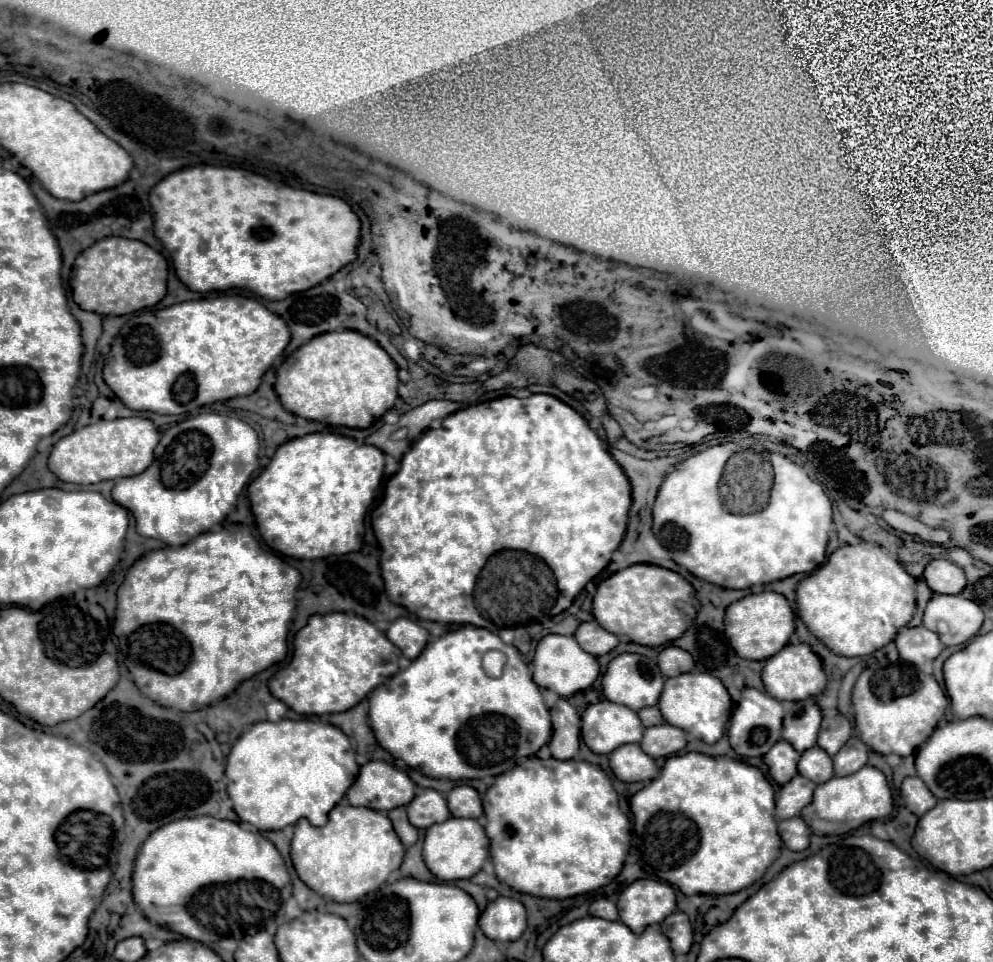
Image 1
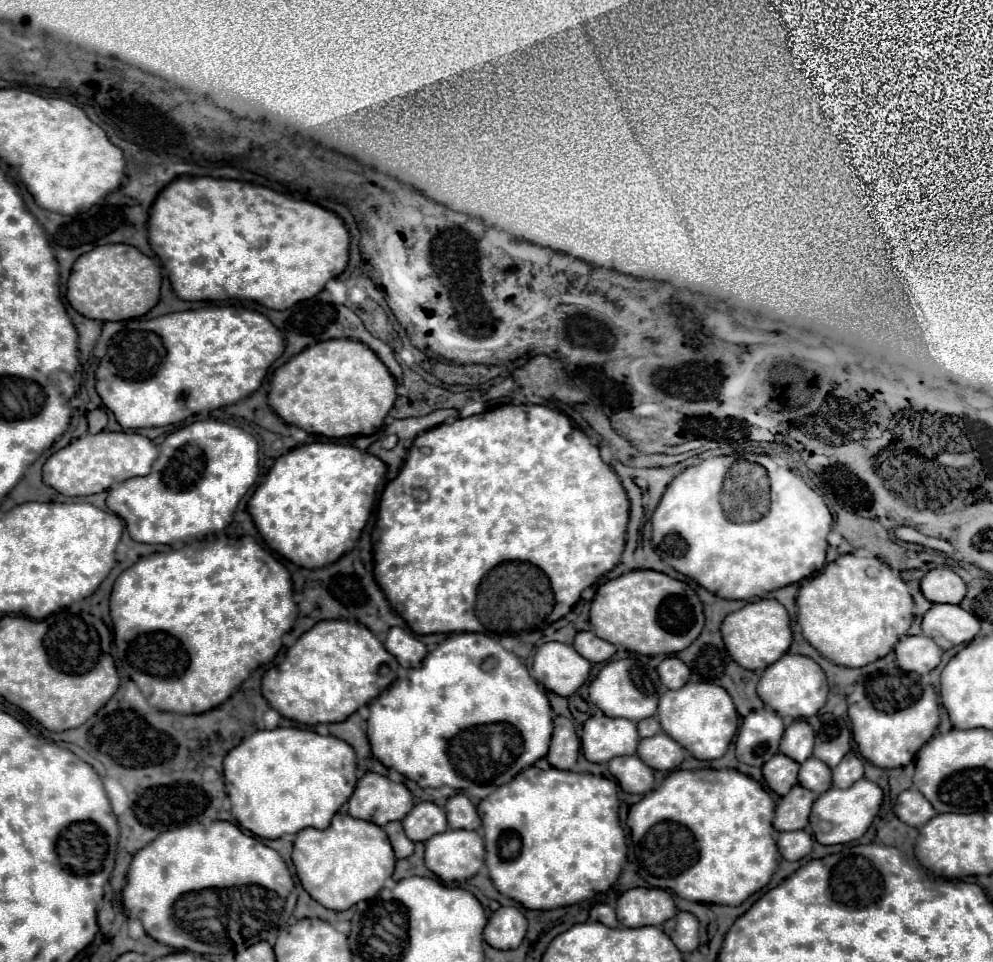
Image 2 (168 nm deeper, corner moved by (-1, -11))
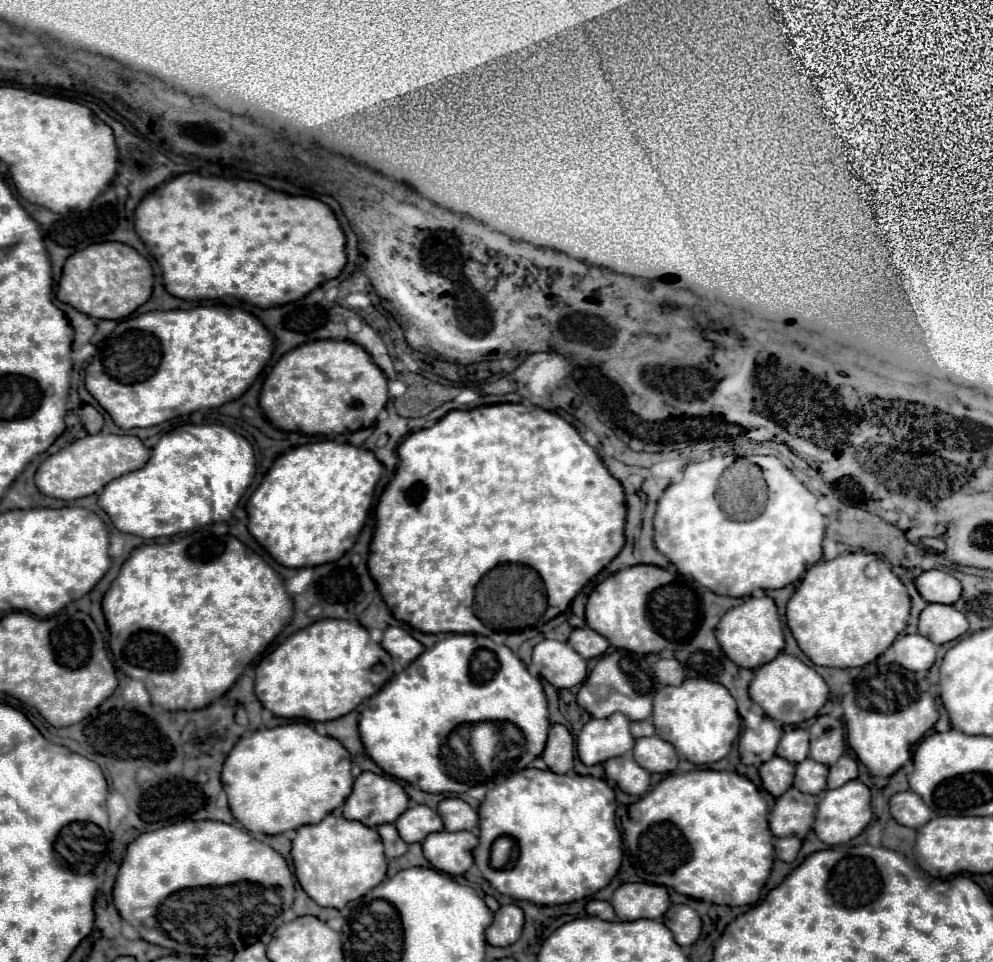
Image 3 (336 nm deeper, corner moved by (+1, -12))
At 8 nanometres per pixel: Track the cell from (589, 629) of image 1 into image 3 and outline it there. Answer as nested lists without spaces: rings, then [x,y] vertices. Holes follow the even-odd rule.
[[[584,626],[584,628],[576,628],[570,634],[570,646],[586,660],[602,656],[608,650],[608,640],[604,636],[600,636],[598,632],[594,632],[592,628]]]

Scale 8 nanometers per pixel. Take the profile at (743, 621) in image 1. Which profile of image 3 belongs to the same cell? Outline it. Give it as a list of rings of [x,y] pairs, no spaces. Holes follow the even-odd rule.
[[[746,598],[740,606],[728,610],[716,626],[716,638],[724,650],[724,654],[742,668],[760,668],[778,656],[784,650],[784,632],[782,622],[772,598]]]

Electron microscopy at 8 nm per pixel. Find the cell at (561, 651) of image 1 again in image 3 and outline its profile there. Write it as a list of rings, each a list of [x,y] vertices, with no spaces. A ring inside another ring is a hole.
[[[542,640],[536,644],[532,664],[540,670],[540,676],[558,690],[582,684],[588,674],[586,660],[578,656],[568,642],[558,640]]]

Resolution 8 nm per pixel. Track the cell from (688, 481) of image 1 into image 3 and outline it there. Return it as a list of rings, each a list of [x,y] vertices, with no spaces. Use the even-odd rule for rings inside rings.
[[[734,456],[710,458],[704,462],[694,462],[684,468],[680,482],[670,484],[662,498],[658,500],[658,510],[654,516],[654,546],[676,566],[680,574],[694,580],[700,586],[712,590],[720,596],[742,598],[750,596],[756,588],[772,590],[784,588],[796,582],[808,566],[816,564],[822,558],[822,541],[824,540],[824,516],[816,508],[816,496],[794,478],[794,474],[776,458],[776,456],[752,456],[752,462],[758,464],[764,472],[768,484],[768,502],[764,512],[750,522],[730,520],[718,506],[716,486],[724,468]]]

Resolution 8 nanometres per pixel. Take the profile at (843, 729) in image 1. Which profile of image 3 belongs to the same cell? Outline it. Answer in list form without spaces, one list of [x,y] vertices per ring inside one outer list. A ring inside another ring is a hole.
[[[818,716],[810,726],[810,758],[832,766],[844,754],[844,724],[832,716]]]

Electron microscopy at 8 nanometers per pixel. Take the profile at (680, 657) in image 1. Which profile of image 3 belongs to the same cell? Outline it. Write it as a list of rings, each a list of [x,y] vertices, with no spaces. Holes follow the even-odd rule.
[[[660,658],[654,670],[660,684],[682,684],[684,680],[684,668],[676,658],[668,658],[668,660]]]

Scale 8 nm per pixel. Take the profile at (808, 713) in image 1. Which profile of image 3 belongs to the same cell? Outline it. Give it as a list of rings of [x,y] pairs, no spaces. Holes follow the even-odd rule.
[[[790,728],[784,732],[780,744],[778,744],[778,750],[776,754],[784,760],[790,760],[794,764],[802,762],[804,758],[808,758],[808,740],[810,740],[810,734],[808,730],[802,730],[802,728]]]

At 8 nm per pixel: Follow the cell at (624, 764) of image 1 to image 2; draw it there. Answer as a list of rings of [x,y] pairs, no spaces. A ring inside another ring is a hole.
[[[638,755],[616,757],[608,765],[626,793],[648,793],[654,787],[654,771]]]

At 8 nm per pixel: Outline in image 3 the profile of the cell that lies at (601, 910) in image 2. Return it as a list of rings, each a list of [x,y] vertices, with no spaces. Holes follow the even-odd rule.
[[[590,900],[586,904],[586,912],[590,916],[596,916],[596,918],[606,920],[606,922],[614,922],[616,920],[616,914],[614,914],[612,906],[608,902],[602,902],[602,900]]]

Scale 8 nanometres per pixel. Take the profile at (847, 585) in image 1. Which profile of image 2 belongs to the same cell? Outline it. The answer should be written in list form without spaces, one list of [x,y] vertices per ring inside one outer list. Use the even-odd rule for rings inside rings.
[[[838,557],[820,573],[802,581],[796,605],[804,639],[824,659],[844,667],[864,667],[886,657],[914,619],[908,585],[876,557]],[[868,567],[878,569],[876,577],[868,575]]]

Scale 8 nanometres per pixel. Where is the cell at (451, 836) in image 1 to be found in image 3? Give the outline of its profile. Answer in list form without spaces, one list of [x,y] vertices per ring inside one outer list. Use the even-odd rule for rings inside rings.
[[[434,832],[422,842],[424,856],[432,868],[450,876],[464,874],[472,864],[472,850],[478,846],[478,838],[472,832]]]

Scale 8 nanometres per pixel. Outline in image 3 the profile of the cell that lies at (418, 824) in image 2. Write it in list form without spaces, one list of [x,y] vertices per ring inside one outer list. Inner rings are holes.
[[[418,804],[418,806],[408,808],[396,820],[396,828],[398,828],[400,838],[404,842],[412,844],[412,842],[422,842],[430,832],[442,832],[444,824],[436,810],[432,810],[424,804]]]

